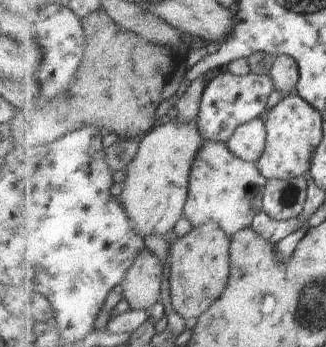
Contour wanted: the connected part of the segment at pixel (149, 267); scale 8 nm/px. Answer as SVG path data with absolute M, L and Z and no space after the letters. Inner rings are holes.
M146 247L122 283L124 297L134 310L151 310L160 301L164 283L162 259Z

